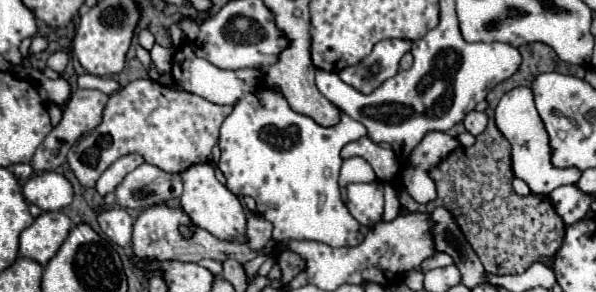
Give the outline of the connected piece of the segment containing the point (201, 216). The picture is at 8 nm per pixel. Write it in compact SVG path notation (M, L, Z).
M210 163L192 165L182 173L184 193L180 197L180 207L190 215L190 219L222 241L242 241L246 235L246 213L240 199L228 191L214 175Z

